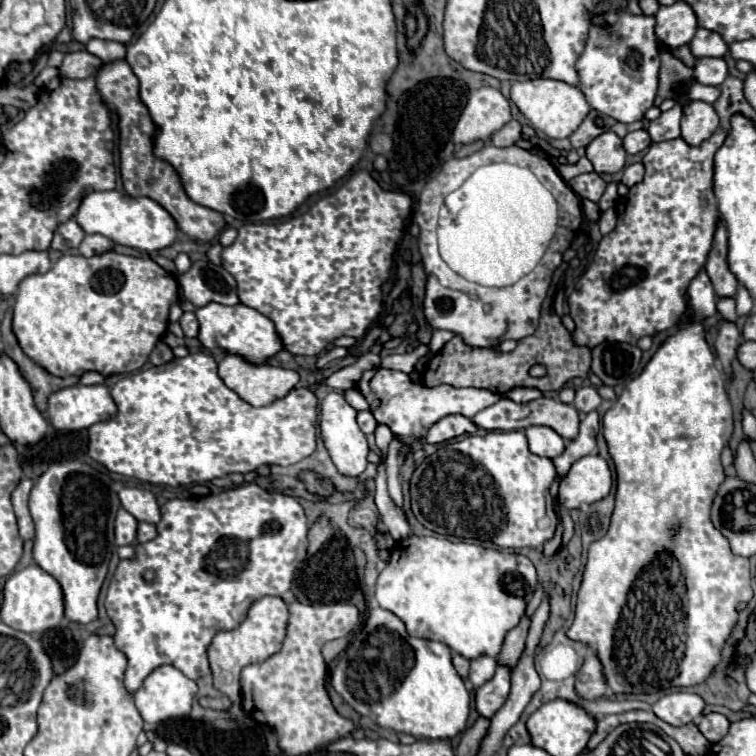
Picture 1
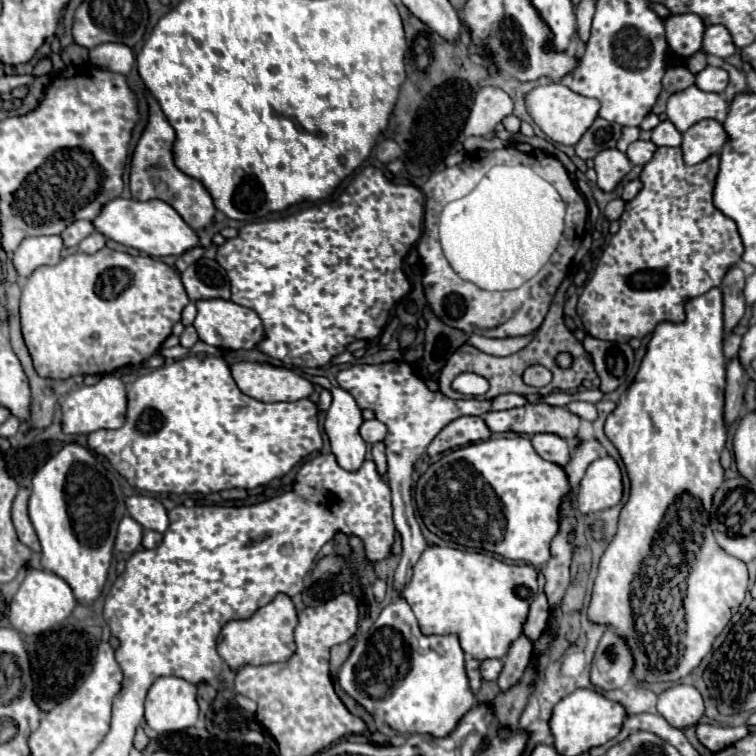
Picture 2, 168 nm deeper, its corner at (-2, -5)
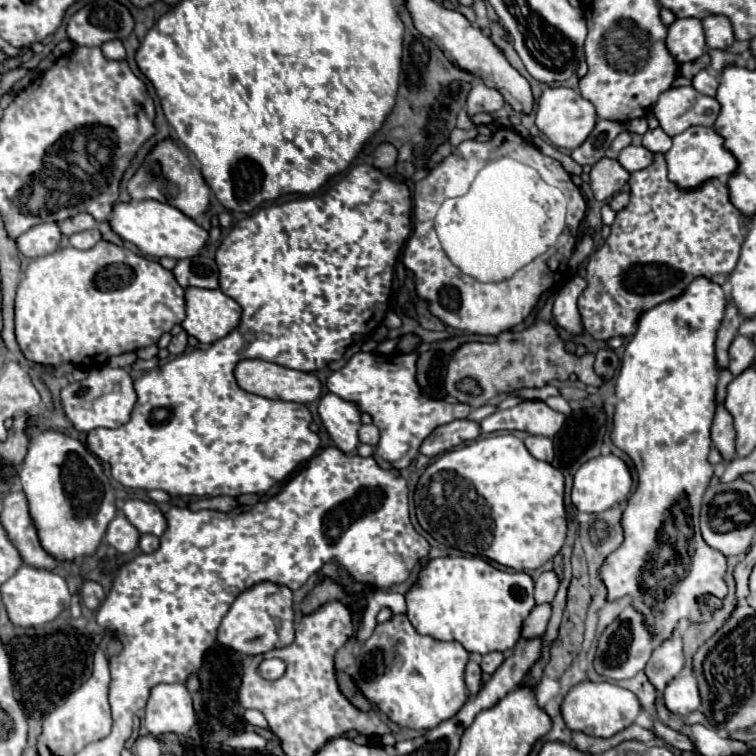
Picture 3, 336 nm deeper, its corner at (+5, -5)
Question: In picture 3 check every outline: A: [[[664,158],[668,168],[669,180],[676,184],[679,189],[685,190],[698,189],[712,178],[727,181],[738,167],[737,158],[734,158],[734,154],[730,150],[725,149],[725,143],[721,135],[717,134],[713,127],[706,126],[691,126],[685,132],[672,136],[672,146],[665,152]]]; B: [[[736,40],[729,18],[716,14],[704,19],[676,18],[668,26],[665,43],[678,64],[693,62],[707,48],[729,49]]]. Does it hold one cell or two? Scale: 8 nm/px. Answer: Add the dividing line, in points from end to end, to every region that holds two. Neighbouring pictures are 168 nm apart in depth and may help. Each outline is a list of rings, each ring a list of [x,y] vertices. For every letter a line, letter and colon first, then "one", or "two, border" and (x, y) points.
A: one
B: two, border (702, 19), (701, 27), (707, 47)

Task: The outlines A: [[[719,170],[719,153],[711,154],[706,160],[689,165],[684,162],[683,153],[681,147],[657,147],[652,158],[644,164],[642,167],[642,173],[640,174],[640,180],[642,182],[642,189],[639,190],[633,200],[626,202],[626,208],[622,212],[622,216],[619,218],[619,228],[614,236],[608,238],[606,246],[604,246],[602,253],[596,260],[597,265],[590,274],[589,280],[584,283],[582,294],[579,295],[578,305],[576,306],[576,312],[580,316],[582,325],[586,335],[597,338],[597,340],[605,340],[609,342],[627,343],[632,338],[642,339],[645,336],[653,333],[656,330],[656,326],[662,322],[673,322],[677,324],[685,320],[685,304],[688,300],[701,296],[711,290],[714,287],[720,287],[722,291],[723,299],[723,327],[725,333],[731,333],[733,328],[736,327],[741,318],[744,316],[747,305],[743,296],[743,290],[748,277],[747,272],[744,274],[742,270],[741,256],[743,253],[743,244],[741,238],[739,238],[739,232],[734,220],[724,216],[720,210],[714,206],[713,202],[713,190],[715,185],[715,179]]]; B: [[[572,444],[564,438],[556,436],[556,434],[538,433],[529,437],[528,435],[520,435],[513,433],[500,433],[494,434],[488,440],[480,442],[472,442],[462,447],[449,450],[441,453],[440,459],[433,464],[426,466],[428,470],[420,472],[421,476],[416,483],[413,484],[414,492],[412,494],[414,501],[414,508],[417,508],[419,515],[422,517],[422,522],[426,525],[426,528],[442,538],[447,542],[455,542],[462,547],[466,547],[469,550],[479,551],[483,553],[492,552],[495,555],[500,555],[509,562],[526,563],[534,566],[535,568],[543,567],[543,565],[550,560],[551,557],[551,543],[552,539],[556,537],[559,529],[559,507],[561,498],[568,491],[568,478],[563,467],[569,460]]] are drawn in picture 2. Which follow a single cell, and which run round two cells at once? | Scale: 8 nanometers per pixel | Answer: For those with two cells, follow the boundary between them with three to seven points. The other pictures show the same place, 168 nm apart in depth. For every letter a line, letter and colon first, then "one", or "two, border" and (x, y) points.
A: two, border (739, 265), (733, 265), (724, 274), (719, 286)
B: two, border (531, 437), (530, 441), (533, 449), (541, 457), (553, 461), (562, 467)

